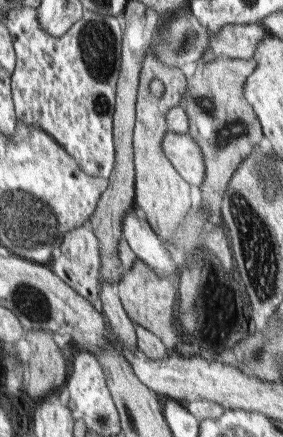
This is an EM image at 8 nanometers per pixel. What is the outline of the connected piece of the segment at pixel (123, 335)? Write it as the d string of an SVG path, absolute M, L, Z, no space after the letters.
M103 283L98 293L102 303L102 311L109 320L113 331L124 346L137 349L135 325L127 317L127 312L118 297L118 290L111 283Z

